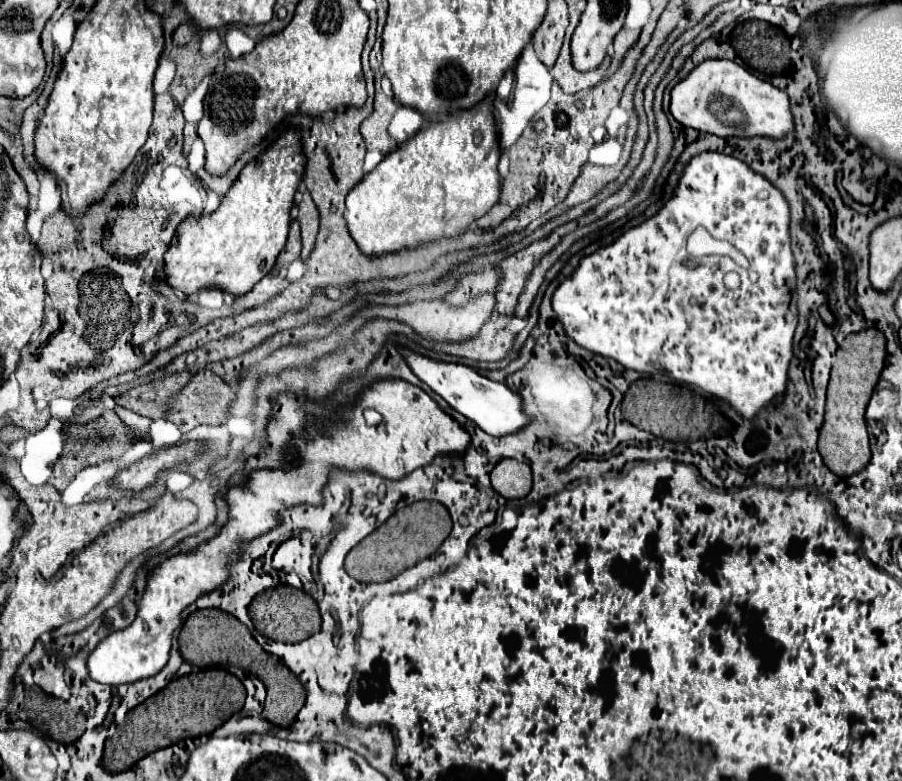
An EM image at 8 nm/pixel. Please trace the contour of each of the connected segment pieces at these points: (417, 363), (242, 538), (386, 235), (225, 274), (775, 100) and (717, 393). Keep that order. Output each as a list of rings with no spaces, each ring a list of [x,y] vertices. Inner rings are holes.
[[[403,348],[399,352],[405,356],[409,368],[419,376],[419,380],[429,384],[429,388],[433,392],[437,392],[443,400],[447,400],[447,404],[451,408],[455,408],[465,418],[473,420],[487,434],[507,436],[507,434],[521,432],[525,426],[531,424],[531,416],[525,414],[525,410],[523,410],[521,394],[511,390],[505,382],[495,382],[495,380],[491,380],[491,378],[487,378],[487,376],[479,374],[477,370],[463,366],[463,364],[435,362],[435,360],[429,360],[421,354],[415,354],[415,352],[403,350]]]
[[[381,380],[381,382],[373,384],[371,388],[367,388],[363,392],[361,400],[355,406],[349,406],[349,408],[341,410],[339,416],[341,416],[341,420],[325,424],[329,428],[329,436],[317,434],[313,430],[313,420],[309,420],[309,424],[305,428],[313,436],[313,440],[309,440],[309,444],[301,444],[301,460],[303,460],[301,466],[295,466],[291,470],[257,470],[257,472],[253,472],[245,486],[235,486],[235,488],[229,490],[229,494],[227,494],[227,502],[231,506],[229,524],[213,540],[209,540],[207,544],[201,544],[197,548],[197,552],[193,552],[193,554],[179,554],[179,556],[167,558],[159,568],[155,568],[149,574],[147,590],[141,598],[137,620],[125,630],[111,632],[89,656],[89,676],[95,682],[109,684],[109,686],[119,686],[119,684],[131,684],[131,682],[145,680],[145,678],[151,678],[151,676],[159,674],[165,668],[167,660],[169,660],[173,632],[181,626],[181,612],[187,606],[191,606],[199,596],[203,596],[207,592],[213,592],[215,588],[225,584],[231,576],[229,566],[241,560],[245,544],[253,538],[263,536],[265,532],[273,530],[275,526],[279,526],[283,522],[283,512],[287,508],[293,508],[293,506],[299,506],[299,504],[319,506],[323,502],[321,492],[323,492],[325,484],[329,482],[329,472],[333,468],[349,470],[349,472],[367,470],[367,472],[373,472],[373,474],[377,474],[381,478],[387,478],[387,480],[401,480],[409,472],[413,472],[415,468],[431,464],[437,454],[465,452],[465,448],[471,442],[469,432],[455,418],[451,418],[447,412],[443,412],[439,408],[439,404],[429,394],[425,394],[421,388],[417,388],[409,382],[403,382],[403,380]],[[365,408],[377,410],[383,416],[383,422],[379,426],[367,426],[365,418],[363,418]]]
[[[483,100],[471,110],[449,114],[447,120],[443,122],[441,120],[431,122],[431,126],[419,130],[415,138],[411,138],[401,148],[385,156],[385,160],[349,192],[343,218],[347,222],[351,238],[365,256],[379,258],[383,254],[415,250],[417,246],[423,244],[461,236],[471,222],[485,216],[489,208],[499,200],[501,188],[501,178],[497,172],[499,156],[501,148],[495,132],[491,100]]]
[[[287,130],[267,152],[241,170],[237,182],[211,216],[189,216],[177,228],[163,256],[167,284],[185,296],[205,288],[217,288],[239,298],[253,290],[253,286],[271,272],[287,242],[291,224],[289,212],[303,168],[305,160],[301,160],[301,148],[297,148],[297,132]]]
[[[705,60],[671,92],[673,118],[699,132],[709,132],[721,138],[783,138],[793,132],[795,122],[787,92],[775,88],[771,82],[757,78],[743,66],[731,60]]]
[[[705,152],[691,158],[677,184],[675,198],[657,216],[581,260],[573,276],[555,290],[553,310],[559,314],[567,336],[579,346],[647,375],[663,371],[679,382],[697,386],[705,396],[727,400],[743,418],[753,418],[777,394],[785,392],[797,326],[797,308],[791,304],[793,292],[787,282],[793,282],[795,288],[789,204],[785,196],[747,164],[741,164],[741,160]],[[697,226],[745,252],[749,268],[739,268],[731,258],[715,254],[689,262],[691,256],[685,250],[685,242]],[[731,270],[741,276],[737,290],[729,290],[723,284],[723,276]]]

